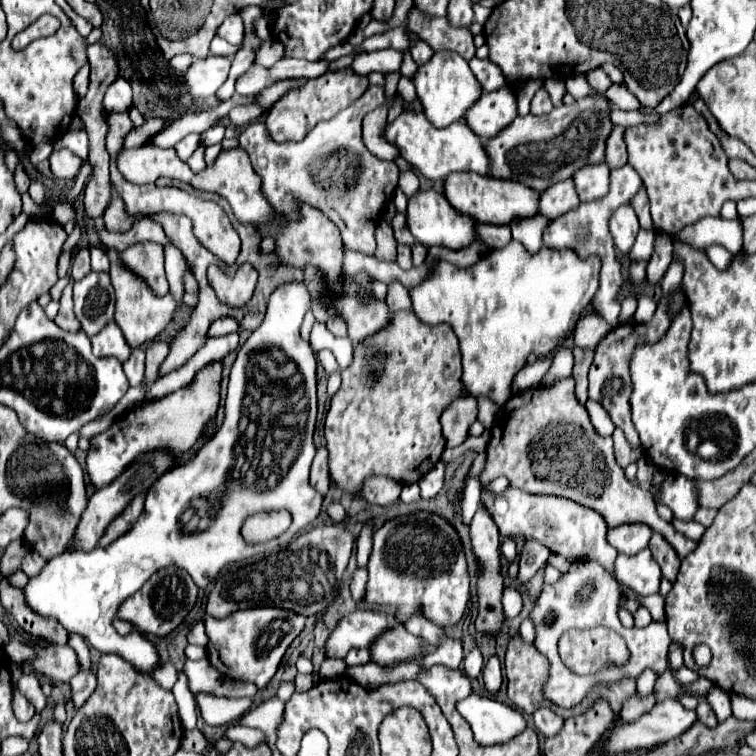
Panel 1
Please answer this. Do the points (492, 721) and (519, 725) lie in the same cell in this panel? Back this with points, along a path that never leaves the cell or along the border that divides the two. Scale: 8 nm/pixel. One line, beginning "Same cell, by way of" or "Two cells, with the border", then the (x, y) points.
Same cell, by way of (505, 722)

